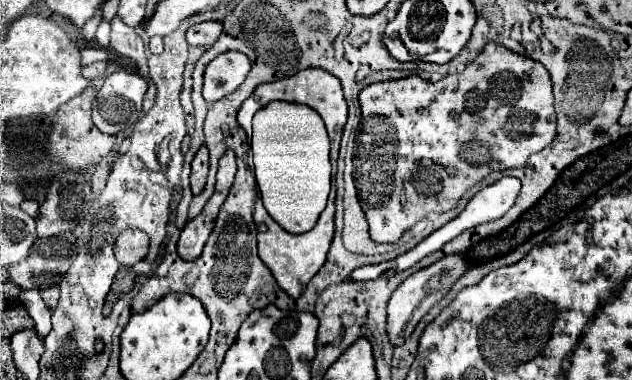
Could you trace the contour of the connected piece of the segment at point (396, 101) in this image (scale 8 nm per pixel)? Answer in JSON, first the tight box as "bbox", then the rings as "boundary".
{"bbox":[360,43,556,243],"boundary":[[[488,43],[484,51],[456,75],[446,75],[440,81],[424,81],[418,75],[372,83],[360,93],[362,119],[360,125],[376,125],[376,119],[386,119],[396,133],[396,151],[392,151],[392,191],[380,203],[360,199],[370,225],[370,237],[376,243],[396,243],[406,229],[416,225],[428,213],[450,211],[458,205],[460,197],[492,171],[510,167],[524,167],[532,153],[542,151],[556,137],[556,111],[550,75],[542,63],[508,51],[500,43]]]}

